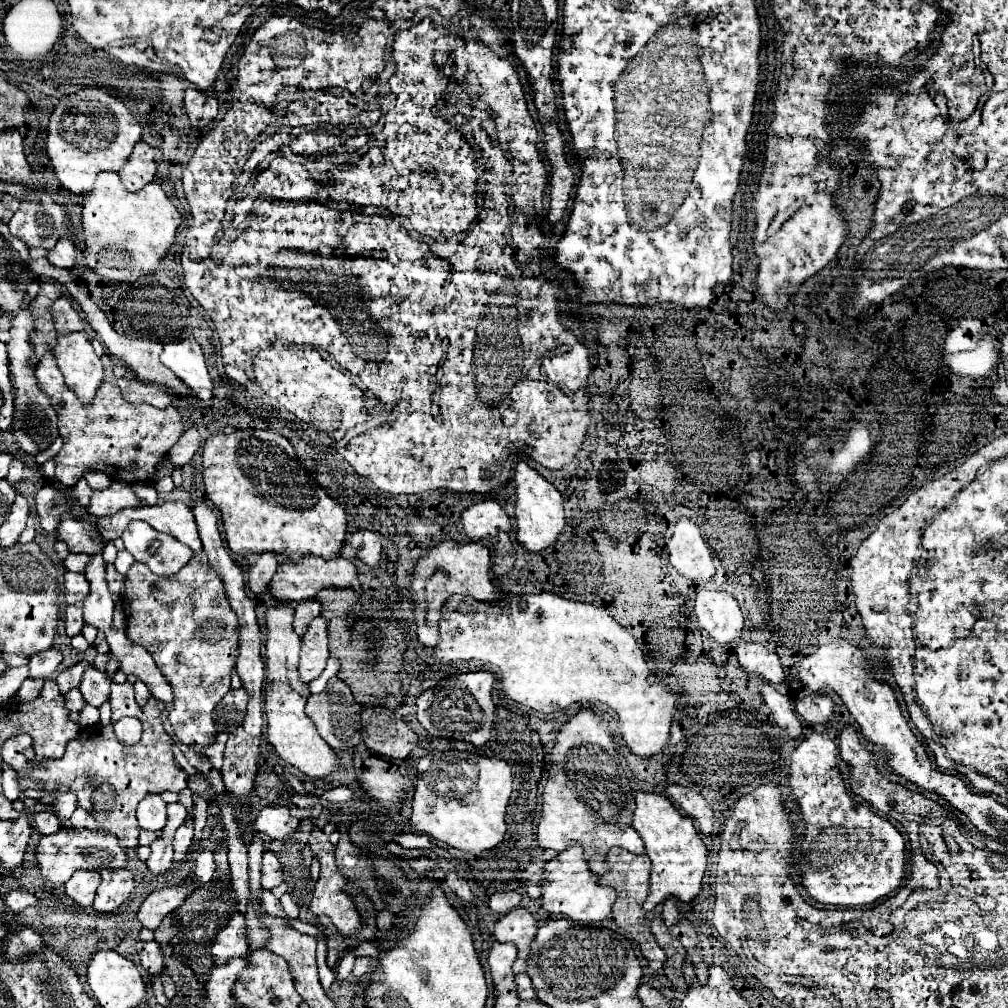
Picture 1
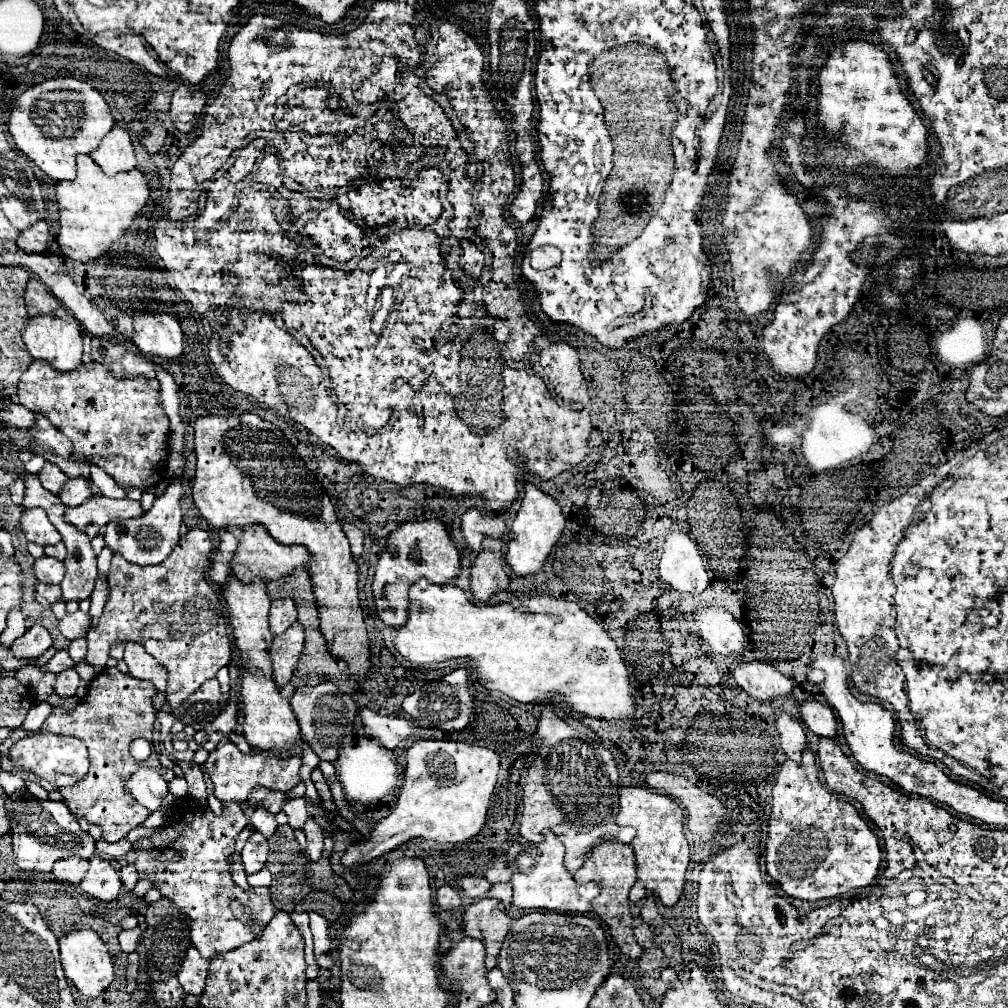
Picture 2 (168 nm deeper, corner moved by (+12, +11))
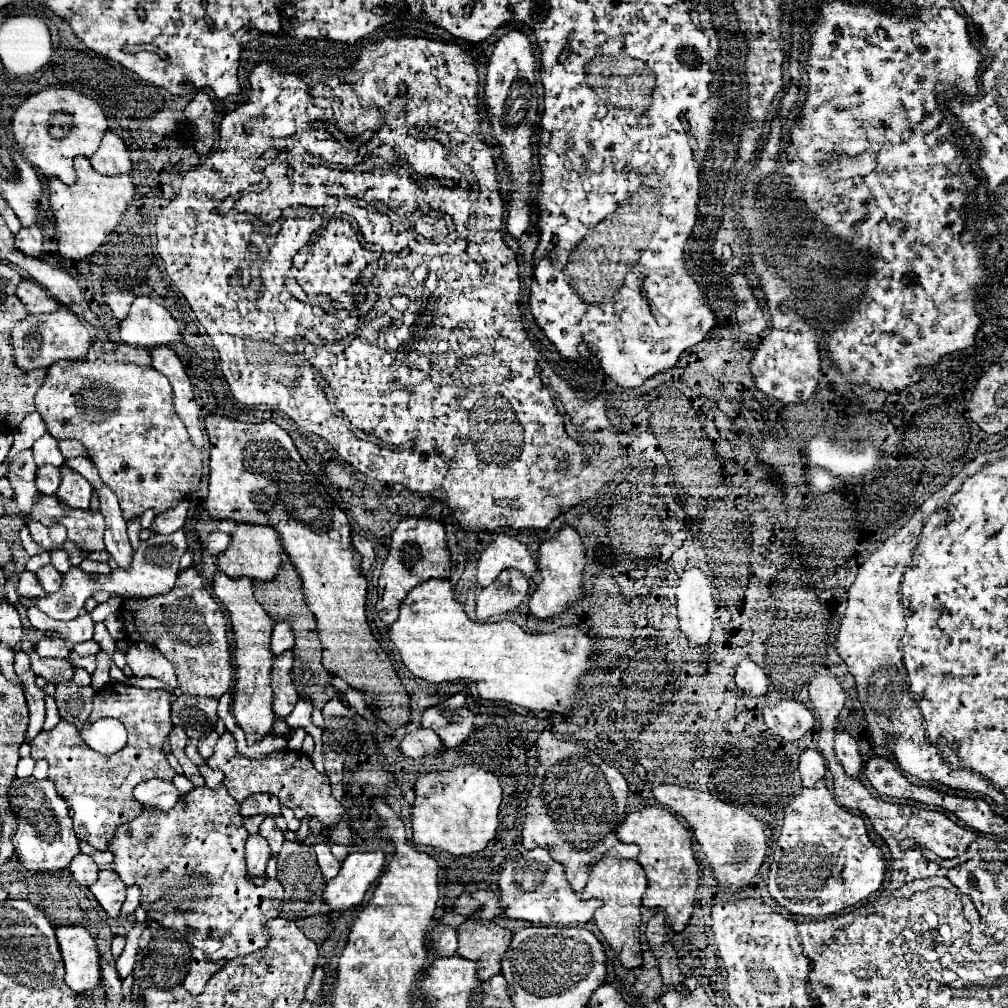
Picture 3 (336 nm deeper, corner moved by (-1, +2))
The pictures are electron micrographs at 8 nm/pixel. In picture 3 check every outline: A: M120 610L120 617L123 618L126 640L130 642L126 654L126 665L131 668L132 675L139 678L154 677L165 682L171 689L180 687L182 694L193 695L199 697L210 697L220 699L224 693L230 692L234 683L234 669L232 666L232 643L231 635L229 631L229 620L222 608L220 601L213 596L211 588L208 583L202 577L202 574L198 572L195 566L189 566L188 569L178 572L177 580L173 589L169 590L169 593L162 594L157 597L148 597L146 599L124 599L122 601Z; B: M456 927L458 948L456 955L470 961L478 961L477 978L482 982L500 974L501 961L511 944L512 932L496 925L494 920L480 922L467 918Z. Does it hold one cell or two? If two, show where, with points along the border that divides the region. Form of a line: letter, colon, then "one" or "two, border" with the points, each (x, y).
A: two, border (130, 643), (146, 642), (152, 644), (170, 662), (178, 685)
B: one

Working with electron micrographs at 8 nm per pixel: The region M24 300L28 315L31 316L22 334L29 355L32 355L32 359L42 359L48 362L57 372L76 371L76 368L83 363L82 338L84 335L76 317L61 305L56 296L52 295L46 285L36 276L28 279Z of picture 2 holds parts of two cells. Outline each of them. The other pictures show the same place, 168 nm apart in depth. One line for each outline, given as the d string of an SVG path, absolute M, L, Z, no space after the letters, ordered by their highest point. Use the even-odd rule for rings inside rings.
M36 276L28 279L24 300L28 315L31 317L56 312L62 306L56 296L52 295Z
M61 306L56 312L30 317L22 339L32 359L42 359L48 362L57 372L71 373L83 363L83 335L81 324L76 317L67 308Z

